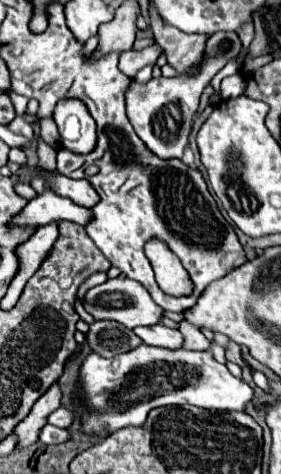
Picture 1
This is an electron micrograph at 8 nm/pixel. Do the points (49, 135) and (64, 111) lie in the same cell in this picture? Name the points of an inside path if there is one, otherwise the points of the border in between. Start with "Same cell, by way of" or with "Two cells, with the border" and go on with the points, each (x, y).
Two cells, with the border (54, 119), (59, 131), (60, 147)

